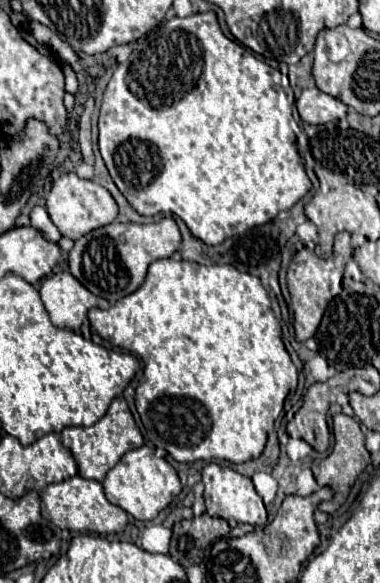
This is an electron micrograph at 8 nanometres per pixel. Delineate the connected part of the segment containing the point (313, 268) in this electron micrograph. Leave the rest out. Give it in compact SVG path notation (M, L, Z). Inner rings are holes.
M335 238L333 255L328 259L321 259L317 257L311 249L303 247L291 261L289 269L287 269L287 285L289 285L289 295L291 296L291 302L289 305L293 313L293 327L295 332L295 338L298 342L304 342L305 339L313 337L319 323L321 323L321 317L327 309L329 302L339 295L343 289L342 279L346 264L351 259L343 259L343 257L337 257L335 255Z

